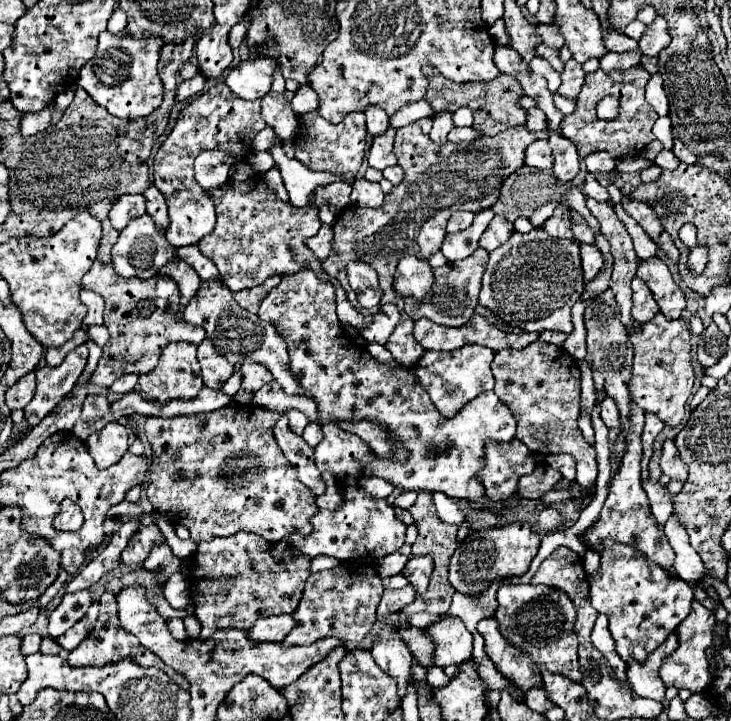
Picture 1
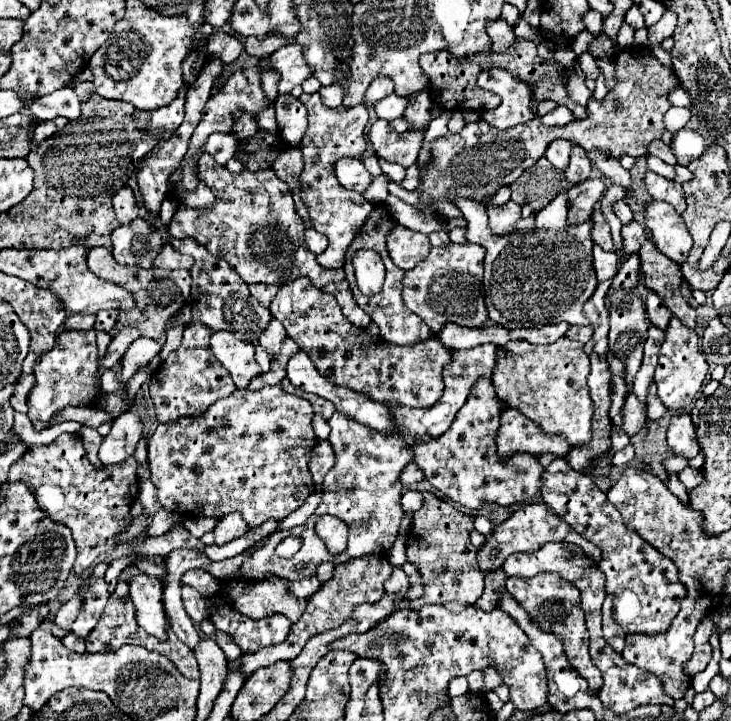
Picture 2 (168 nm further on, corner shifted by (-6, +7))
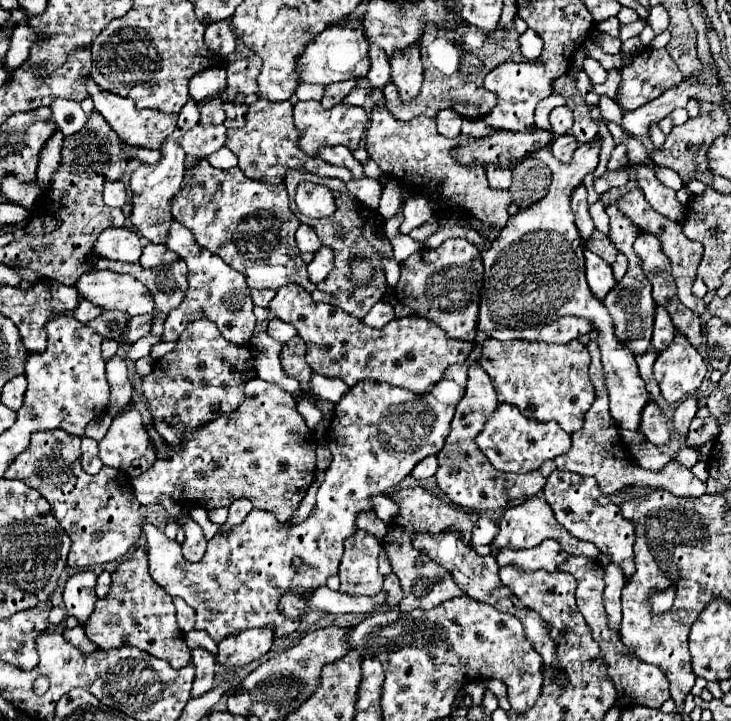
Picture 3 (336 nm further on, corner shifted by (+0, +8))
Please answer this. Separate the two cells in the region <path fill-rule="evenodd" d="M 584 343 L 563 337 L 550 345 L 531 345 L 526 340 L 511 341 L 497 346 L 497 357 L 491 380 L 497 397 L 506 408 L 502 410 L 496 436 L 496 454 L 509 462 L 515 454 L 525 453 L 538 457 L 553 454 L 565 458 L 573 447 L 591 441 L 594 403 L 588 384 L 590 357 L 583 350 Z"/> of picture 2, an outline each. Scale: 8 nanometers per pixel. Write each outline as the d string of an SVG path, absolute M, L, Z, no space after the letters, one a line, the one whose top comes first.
M563 337L550 345L531 345L526 340L511 341L505 346L497 346L497 357L491 380L497 397L506 408L521 411L525 417L549 435L561 435L569 446L584 446L591 441L594 403L588 384L590 357L583 350L584 343Z
M513 408L501 412L500 424L496 436L496 454L501 460L509 462L515 454L525 453L538 457L553 454L556 458L565 458L572 447L561 435L549 435Z

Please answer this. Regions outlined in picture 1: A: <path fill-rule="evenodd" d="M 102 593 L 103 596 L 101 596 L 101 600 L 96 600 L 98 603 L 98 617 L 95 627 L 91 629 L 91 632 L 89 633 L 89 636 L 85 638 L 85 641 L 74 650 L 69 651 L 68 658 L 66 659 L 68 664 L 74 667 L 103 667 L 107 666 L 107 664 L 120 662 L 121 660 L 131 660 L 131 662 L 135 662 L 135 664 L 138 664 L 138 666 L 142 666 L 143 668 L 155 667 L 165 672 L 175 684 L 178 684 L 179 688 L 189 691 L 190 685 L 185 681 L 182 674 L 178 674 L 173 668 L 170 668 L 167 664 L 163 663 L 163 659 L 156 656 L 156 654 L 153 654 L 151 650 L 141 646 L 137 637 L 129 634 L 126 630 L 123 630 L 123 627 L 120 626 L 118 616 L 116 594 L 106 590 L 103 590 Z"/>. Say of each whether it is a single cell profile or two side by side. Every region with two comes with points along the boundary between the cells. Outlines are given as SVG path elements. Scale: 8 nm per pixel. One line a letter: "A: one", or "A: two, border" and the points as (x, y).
A: one

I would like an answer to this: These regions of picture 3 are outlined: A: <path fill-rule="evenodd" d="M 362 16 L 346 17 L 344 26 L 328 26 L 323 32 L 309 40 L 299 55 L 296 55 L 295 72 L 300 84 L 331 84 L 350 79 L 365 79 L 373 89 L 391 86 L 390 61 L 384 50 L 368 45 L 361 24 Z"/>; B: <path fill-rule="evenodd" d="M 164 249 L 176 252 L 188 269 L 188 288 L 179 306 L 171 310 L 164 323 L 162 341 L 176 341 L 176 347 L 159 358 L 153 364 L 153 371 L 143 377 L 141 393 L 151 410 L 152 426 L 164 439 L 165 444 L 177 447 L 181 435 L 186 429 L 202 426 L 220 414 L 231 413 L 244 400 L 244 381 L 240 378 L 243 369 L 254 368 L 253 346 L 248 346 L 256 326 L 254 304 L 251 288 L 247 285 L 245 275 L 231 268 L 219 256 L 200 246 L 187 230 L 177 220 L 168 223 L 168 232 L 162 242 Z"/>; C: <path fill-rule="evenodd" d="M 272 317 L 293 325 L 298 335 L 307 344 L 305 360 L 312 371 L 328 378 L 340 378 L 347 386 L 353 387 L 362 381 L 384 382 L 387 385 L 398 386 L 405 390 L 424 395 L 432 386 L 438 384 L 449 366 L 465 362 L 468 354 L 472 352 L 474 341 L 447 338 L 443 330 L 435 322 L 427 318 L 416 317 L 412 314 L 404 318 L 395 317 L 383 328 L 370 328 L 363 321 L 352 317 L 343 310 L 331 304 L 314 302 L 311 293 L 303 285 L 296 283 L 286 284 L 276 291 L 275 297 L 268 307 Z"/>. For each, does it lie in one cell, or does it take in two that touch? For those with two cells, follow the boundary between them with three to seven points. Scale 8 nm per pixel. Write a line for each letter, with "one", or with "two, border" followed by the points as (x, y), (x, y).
A: two, border (370, 46), (367, 50), (365, 78)
B: two, border (176, 340), (191, 321), (205, 318), (212, 321), (229, 341), (247, 345)
C: one

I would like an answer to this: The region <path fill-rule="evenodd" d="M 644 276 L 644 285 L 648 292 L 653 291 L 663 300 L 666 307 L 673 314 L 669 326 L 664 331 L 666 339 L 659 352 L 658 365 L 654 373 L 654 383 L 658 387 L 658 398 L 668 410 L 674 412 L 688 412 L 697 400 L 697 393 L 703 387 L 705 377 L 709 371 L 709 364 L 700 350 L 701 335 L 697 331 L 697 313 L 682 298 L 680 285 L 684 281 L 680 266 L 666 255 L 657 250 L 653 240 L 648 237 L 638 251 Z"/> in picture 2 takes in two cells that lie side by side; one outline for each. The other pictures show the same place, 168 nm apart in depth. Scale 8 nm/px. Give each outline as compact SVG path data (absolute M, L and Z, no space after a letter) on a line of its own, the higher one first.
M649 237L638 254L648 292L658 295L673 316L678 317L686 327L697 330L697 313L681 296L680 285L684 278L679 264L662 255Z
M672 317L664 331L666 339L659 352L658 365L654 373L654 383L658 387L658 398L668 410L688 412L697 400L697 393L703 387L709 371L709 364L700 350L699 331L686 327L678 317Z

